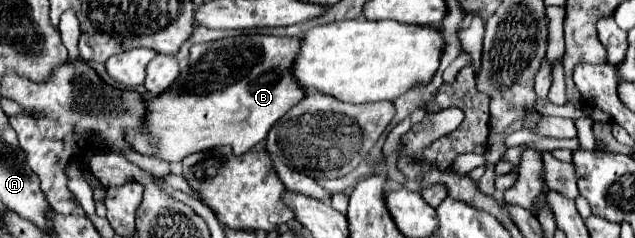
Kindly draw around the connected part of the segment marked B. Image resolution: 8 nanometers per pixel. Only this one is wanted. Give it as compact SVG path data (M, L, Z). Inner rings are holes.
M241 35L219 39L203 45L193 45L189 53L187 73L179 75L163 95L145 99L145 115L139 127L125 131L125 141L139 155L157 157L167 163L179 163L191 153L207 151L221 145L231 145L235 155L247 153L253 145L267 137L267 131L279 121L299 99L303 89L293 79L293 61L299 53L299 39L273 35Z

